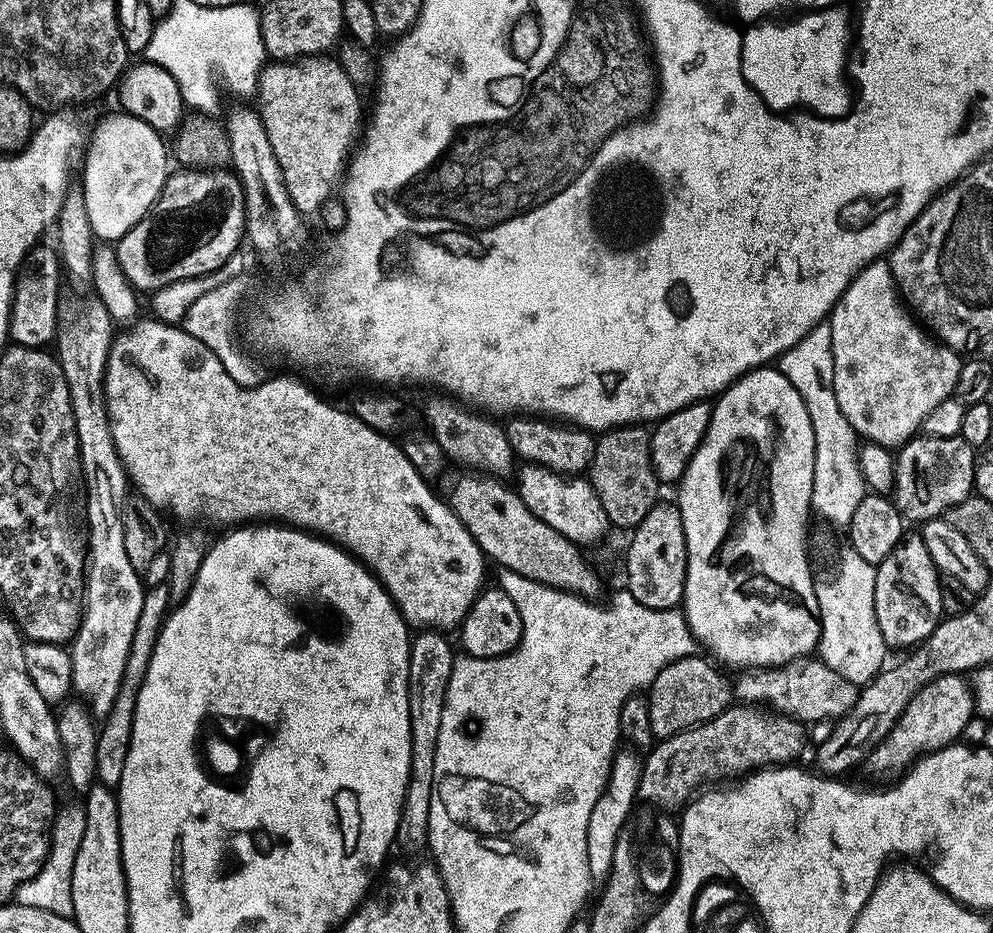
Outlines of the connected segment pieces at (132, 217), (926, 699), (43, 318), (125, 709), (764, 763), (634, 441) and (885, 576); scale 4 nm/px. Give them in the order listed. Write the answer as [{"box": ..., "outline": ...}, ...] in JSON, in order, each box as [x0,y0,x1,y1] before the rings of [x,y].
[{"box":[82,112,172,244],"outline":[[[120,112],[118,116],[114,116],[104,121],[96,130],[93,138],[91,135],[86,153],[86,164],[84,166],[84,188],[82,194],[86,198],[87,216],[90,218],[92,232],[95,233],[97,239],[106,244],[116,244],[122,237],[125,237],[138,224],[149,215],[158,198],[161,196],[162,190],[165,188],[168,179],[172,174],[172,168],[168,162],[170,160],[170,150],[168,150],[163,142],[165,140],[161,133],[156,132],[148,123],[142,122],[136,116],[129,116],[127,113]]]},{"box":[864,675,976,776],"outline":[[[961,675],[942,676],[919,689],[919,692],[909,699],[892,733],[869,754],[864,768],[874,776],[884,776],[887,772],[897,769],[900,769],[900,772],[905,771],[913,758],[957,743],[957,739],[967,733],[976,713],[975,693],[969,681]]]},{"box":[11,246,62,348],"outline":[[[37,246],[33,248],[16,282],[16,297],[12,299],[12,330],[11,339],[22,348],[49,347],[48,343],[55,341],[58,336],[58,325],[61,323],[60,316],[60,272],[62,273],[62,260],[55,251]]]},{"box":[97,583,171,791],"outline":[[[169,583],[152,587],[145,593],[142,608],[142,615],[138,620],[137,633],[134,636],[134,643],[131,646],[130,660],[126,666],[126,678],[123,679],[122,690],[119,691],[118,698],[115,700],[115,705],[111,710],[111,714],[106,717],[104,728],[102,726],[99,733],[97,744],[97,781],[105,788],[112,791],[117,791],[122,782],[122,777],[126,770],[126,760],[129,758],[129,750],[133,740],[133,723],[136,720],[137,699],[140,697],[141,686],[144,685],[145,676],[149,672],[149,664],[153,658],[153,652],[157,646],[157,640],[160,637],[160,632],[167,620],[171,611],[171,588]]]},{"box":[639,708,806,812],"outline":[[[738,708],[725,712],[717,720],[702,724],[699,728],[689,728],[674,738],[657,743],[656,752],[649,754],[648,761],[646,759],[643,761],[639,795],[643,799],[645,796],[654,807],[665,808],[666,811],[672,812],[675,808],[683,809],[704,788],[703,784],[708,784],[711,780],[724,780],[727,776],[744,778],[773,766],[788,766],[799,761],[796,759],[804,752],[806,732],[797,721],[783,714],[773,714],[768,710],[755,712],[752,708]]]},{"box":[590,426,662,530],"outline":[[[629,426],[603,433],[596,441],[590,483],[600,495],[609,525],[635,530],[661,499],[662,485],[652,465],[652,432],[644,426]]]},{"box":[876,536,946,648],"outline":[[[911,536],[901,540],[896,553],[876,569],[876,617],[884,639],[900,648],[927,641],[946,612],[942,573],[930,554],[927,539]]]}]

